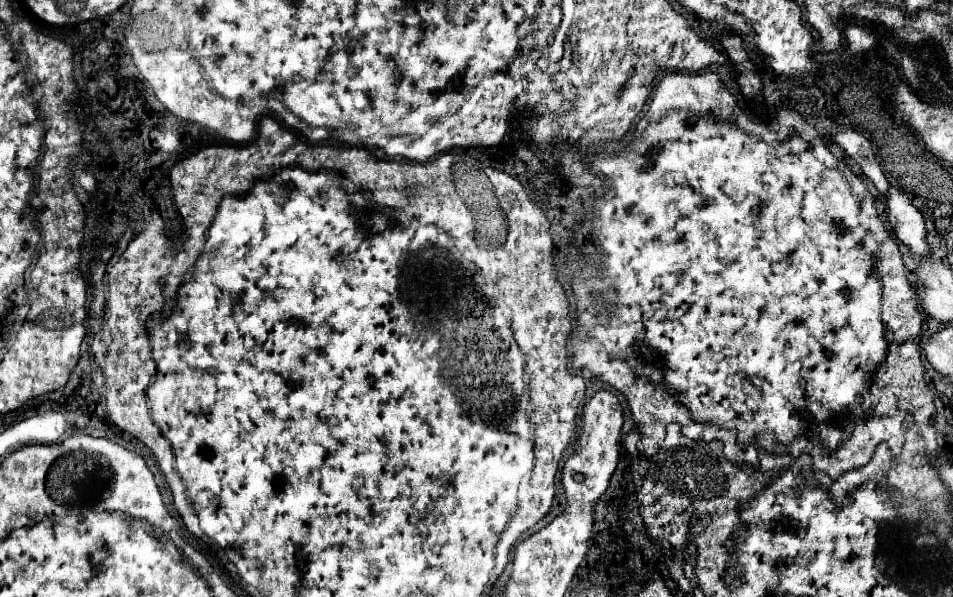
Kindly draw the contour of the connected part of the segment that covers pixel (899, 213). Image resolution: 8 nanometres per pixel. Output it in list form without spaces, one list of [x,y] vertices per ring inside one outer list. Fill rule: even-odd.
[[[890,189],[888,193],[888,221],[892,223],[896,237],[912,251],[912,255],[928,257],[930,245],[926,241],[924,217],[898,189]]]

